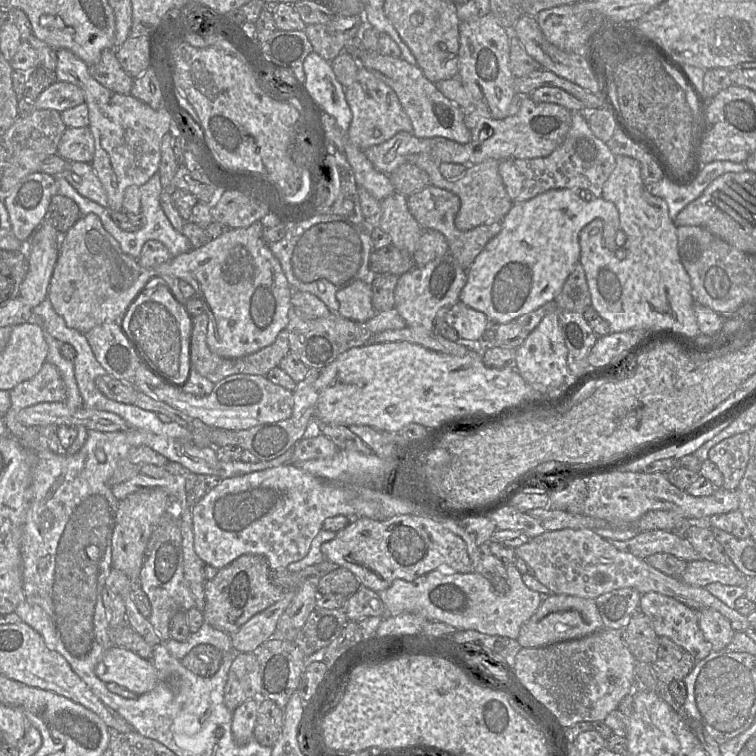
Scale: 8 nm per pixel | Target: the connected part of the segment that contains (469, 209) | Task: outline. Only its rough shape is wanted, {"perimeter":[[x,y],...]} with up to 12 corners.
{"perimeter":[[419,153],[414,163],[431,185],[458,195],[454,223],[468,231],[502,220],[513,205],[499,160],[466,166],[444,178],[439,162]]}

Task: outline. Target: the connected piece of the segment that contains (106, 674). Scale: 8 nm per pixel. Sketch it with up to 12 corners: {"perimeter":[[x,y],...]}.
{"perimeter":[[116,645],[95,673],[137,695],[159,682],[151,660]]}

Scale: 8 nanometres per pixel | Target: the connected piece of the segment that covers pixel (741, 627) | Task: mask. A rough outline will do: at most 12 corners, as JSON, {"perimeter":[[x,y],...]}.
{"perimeter":[[591,529],[546,532],[515,552],[553,594],[657,592],[745,616],[704,587],[665,575]]}

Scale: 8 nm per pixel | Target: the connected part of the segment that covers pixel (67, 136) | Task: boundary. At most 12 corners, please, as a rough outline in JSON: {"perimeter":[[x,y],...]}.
{"perimeter":[[67,127],[57,155],[91,164],[94,138],[89,127]]}

